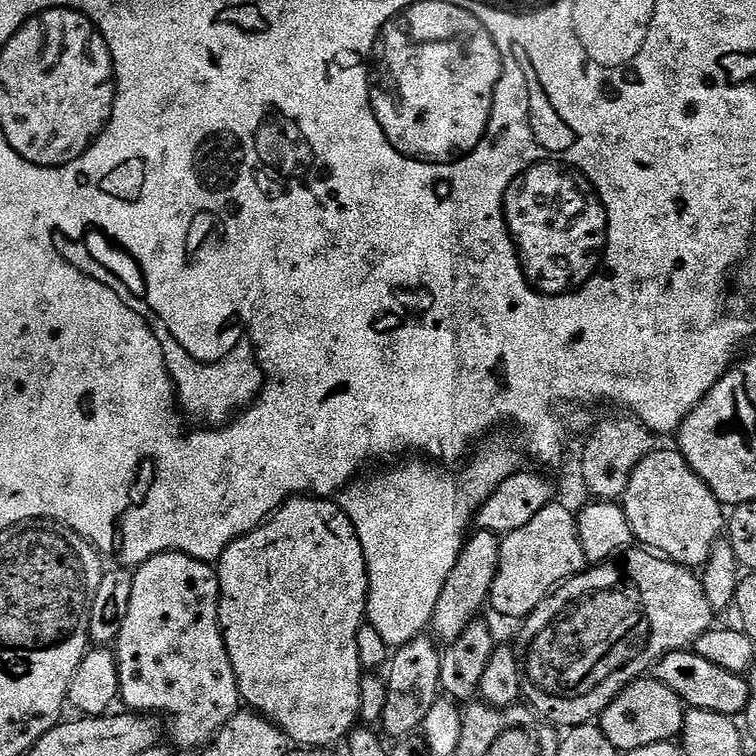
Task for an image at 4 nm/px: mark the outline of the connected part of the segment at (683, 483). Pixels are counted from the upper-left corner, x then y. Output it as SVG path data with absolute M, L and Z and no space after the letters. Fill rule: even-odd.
M653 450L638 462L622 497L622 507L630 522L633 537L639 543L641 540L644 543L641 545L645 549L663 556L665 560L673 560L675 564L680 564L683 568L703 569L716 541L721 539L726 532L726 512L719 498L710 491L706 482L702 482L702 478L698 478L698 474L694 474L692 467L676 450L672 452Z

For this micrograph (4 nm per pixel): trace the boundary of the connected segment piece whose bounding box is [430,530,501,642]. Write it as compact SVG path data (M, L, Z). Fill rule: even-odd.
M476 530L465 539L464 549L460 551L458 562L454 562L454 570L450 570L450 578L446 578L446 586L442 586L442 598L438 598L438 606L432 615L432 622L430 625L431 631L437 632L438 635L444 639L444 642L451 642L457 640L466 630L466 626L470 621L477 619L480 607L489 603L492 587L494 586L494 578L498 570L498 562L500 561L500 542L501 537L497 536L495 532L486 532L483 530Z

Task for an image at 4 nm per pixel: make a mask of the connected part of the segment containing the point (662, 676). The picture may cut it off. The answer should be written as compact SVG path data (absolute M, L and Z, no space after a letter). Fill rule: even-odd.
M693 650L666 654L650 669L651 679L670 686L674 694L683 700L688 708L701 708L707 712L717 712L719 716L739 717L748 707L748 682L743 675L716 666L702 658Z

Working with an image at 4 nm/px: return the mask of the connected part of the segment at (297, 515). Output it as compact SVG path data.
M293 496L292 499L288 500L278 511L273 514L273 516L268 517L260 527L256 528L254 531L249 532L247 536L240 536L239 539L235 540L230 547L225 550L223 555L220 556L218 561L218 575L220 578L220 630L224 634L224 648L228 652L228 657L230 662L234 666L234 674L236 675L236 681L240 687L240 698L241 701L251 711L258 712L260 715L265 716L267 720L272 721L272 723L277 724L288 737L289 741L293 745L303 746L305 749L331 749L331 744L336 744L345 739L350 731L357 727L358 717L360 714L359 706L359 690L360 681L362 677L362 667L359 662L358 654L358 632L361 627L366 624L366 617L368 614L368 571L366 570L366 558L362 554L362 542L358 542L358 534L354 530L354 526L350 522L350 518L344 511L340 508L339 503L333 502L328 498L317 498L314 496Z

